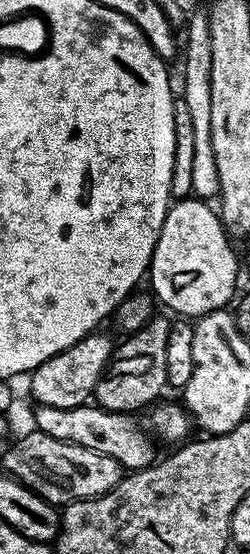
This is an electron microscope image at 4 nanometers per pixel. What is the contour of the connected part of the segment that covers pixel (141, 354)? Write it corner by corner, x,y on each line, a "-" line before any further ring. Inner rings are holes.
157,314
142,330
131,332
125,338
128,340
113,350
108,366
104,368
96,386
95,406
113,413
137,413
143,407
149,408
163,396
160,394
168,387
166,337
173,324
173,320
167,314
164,315

